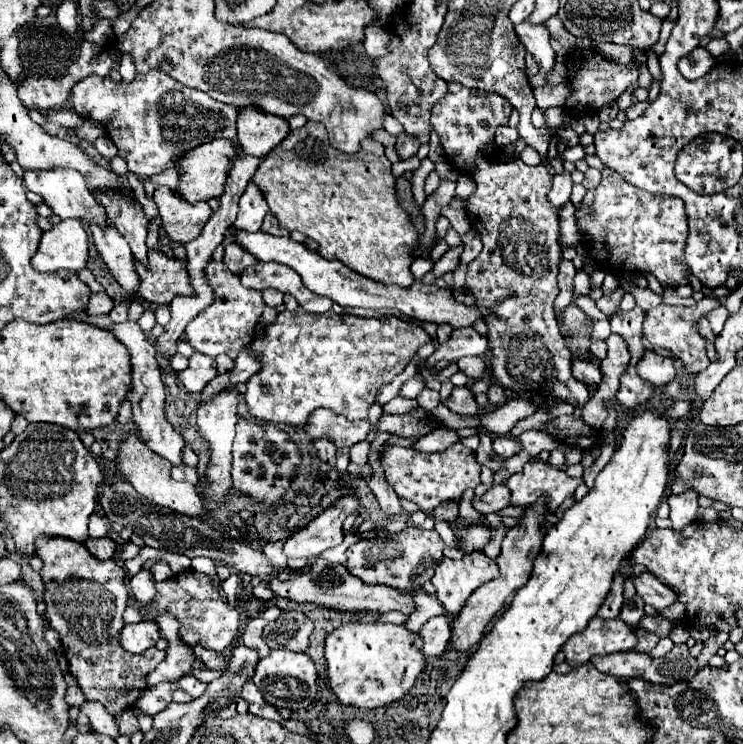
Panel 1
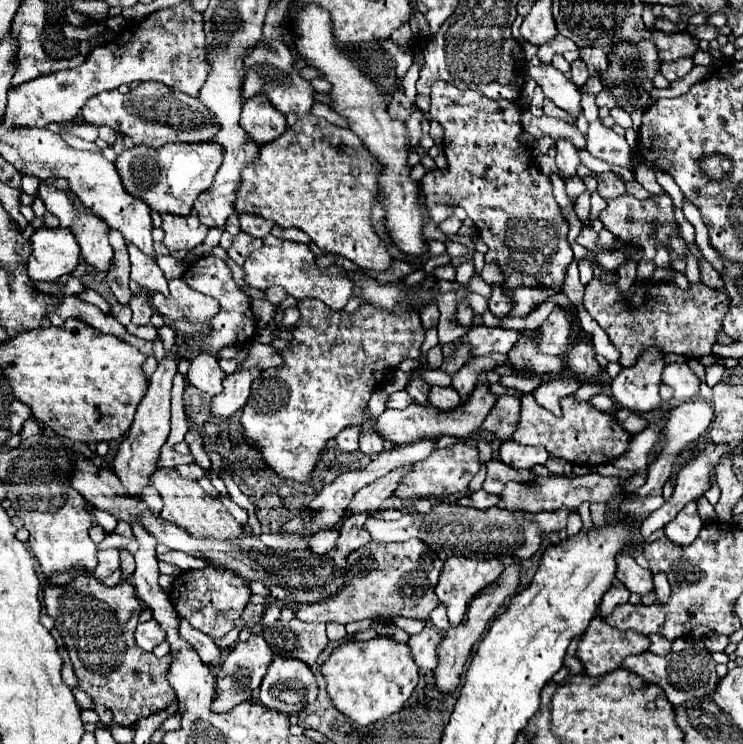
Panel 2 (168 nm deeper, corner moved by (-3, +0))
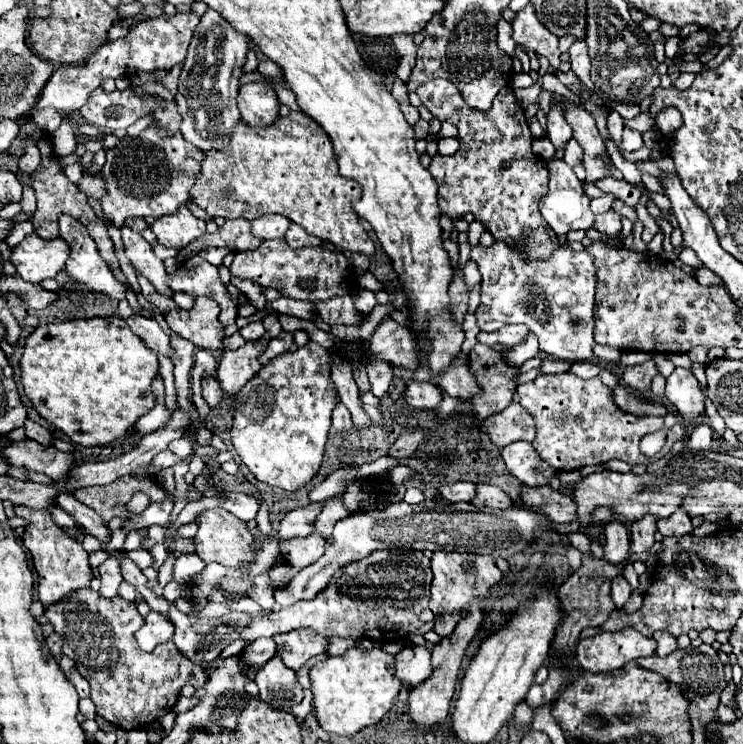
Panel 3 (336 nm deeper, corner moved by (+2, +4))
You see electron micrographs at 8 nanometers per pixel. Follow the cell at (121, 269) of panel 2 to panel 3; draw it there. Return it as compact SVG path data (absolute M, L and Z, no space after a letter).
M146 128L138 136L124 136L114 148L106 150L106 164L102 176L106 178L106 198L102 198L102 212L108 224L122 228L124 220L134 216L166 216L176 214L182 204L190 200L190 188L202 172L204 152L188 142L180 132L166 136L164 130Z

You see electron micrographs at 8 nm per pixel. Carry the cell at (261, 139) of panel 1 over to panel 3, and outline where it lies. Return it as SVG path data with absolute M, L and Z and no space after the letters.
M244 84L238 96L242 120L248 126L270 126L278 118L278 96L268 84Z

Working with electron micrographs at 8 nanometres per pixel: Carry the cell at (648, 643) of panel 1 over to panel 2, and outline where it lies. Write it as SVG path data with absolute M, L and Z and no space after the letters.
M651 634L651 648L649 652L653 654L669 654L671 652L671 642L667 638L663 638L661 634Z

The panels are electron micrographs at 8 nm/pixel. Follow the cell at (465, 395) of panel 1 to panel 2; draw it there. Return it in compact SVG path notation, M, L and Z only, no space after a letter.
M431 386L429 390L429 404L439 408L439 410L449 410L459 404L459 394L453 388L441 388L441 386Z

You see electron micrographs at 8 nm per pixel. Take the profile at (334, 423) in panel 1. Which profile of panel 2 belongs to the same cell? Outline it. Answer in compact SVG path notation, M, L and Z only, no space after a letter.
M481 374L477 380L477 388L473 390L473 394L469 396L469 400L463 408L443 414L431 406L421 406L421 404L413 402L403 410L385 410L377 420L377 428L379 428L381 436L393 444L411 444L425 436L443 436L443 434L457 436L457 438L469 438L471 432L475 432L483 424L483 420L487 418L487 414L491 412L491 406L495 406L495 402L497 402L497 396L491 392L487 376Z

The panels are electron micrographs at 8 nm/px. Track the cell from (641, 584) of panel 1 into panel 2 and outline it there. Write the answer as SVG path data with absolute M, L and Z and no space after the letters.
M617 554L617 572L615 576L627 586L629 592L635 592L635 594L649 594L653 590L653 574L651 570L643 570L635 560L633 556L629 554Z

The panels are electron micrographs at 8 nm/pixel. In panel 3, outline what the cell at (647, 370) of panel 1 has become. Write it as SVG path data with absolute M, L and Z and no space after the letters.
M676 368L666 378L666 398L676 406L676 410L686 418L686 422L694 424L696 418L704 412L702 388L692 370Z

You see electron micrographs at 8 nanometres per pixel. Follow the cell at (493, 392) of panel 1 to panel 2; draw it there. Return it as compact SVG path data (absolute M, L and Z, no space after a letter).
M499 396L491 414L485 418L483 428L501 442L511 440L511 436L515 434L517 424L519 424L519 412L521 412L521 402L517 398Z

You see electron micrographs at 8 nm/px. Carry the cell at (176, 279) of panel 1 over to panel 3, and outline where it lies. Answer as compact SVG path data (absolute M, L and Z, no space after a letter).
M198 296L194 298L194 306L190 310L168 312L166 322L176 334L192 340L198 348L220 350L224 340L224 326L218 322L218 314L220 308L214 300Z

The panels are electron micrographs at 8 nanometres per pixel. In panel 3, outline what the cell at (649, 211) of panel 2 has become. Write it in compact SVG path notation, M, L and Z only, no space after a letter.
M614 210L604 212L604 214L598 214L596 216L596 222L594 222L594 228L598 232L608 234L610 238L614 238L620 232L620 228L622 228L622 216L618 212L614 212Z

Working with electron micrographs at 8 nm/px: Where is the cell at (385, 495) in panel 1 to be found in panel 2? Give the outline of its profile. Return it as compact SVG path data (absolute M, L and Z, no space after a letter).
M367 408L367 414L365 414L365 420L361 424L359 444L361 444L361 452L365 452L369 456L383 452L383 440L379 438L379 434L375 434L375 416L371 416L369 408Z

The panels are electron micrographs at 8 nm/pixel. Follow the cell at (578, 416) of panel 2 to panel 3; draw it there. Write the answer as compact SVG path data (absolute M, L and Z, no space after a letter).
M572 374L538 376L528 384L520 384L516 392L520 394L520 404L532 414L536 422L536 438L532 440L532 448L556 470L578 470L588 464L606 464L614 458L624 460L630 466L648 466L670 454L672 446L684 436L684 428L676 424L672 430L668 430L666 444L660 454L652 458L644 456L638 448L642 436L662 430L664 420L654 416L636 418L618 410L610 398L610 388L604 386L600 378L582 380Z

